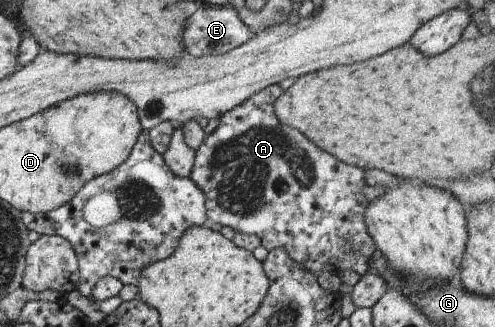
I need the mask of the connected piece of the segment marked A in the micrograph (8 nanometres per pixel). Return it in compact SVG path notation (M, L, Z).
M280 85L268 86L264 90L254 94L252 98L249 98L244 104L236 106L230 110L226 111L220 117L220 124L218 127L212 131L210 134L205 134L204 140L200 145L200 148L195 150L195 163L194 168L192 168L192 174L190 178L200 186L200 190L203 190L206 194L206 210L208 210L208 225L218 222L222 226L230 226L235 232L242 232L244 234L256 235L261 240L261 245L267 248L269 251L275 248L281 248L289 252L291 257L299 264L305 264L306 269L308 269L312 274L318 275L322 272L337 273L344 272L344 270L354 270L358 274L363 275L369 271L368 263L372 259L376 245L374 244L372 235L366 226L366 221L364 220L364 210L368 206L368 200L366 196L362 193L362 188L364 188L364 172L356 166L348 166L344 162L338 162L336 158L330 158L330 154L322 152L318 146L312 146L312 142L302 136L300 130L280 124L280 120L274 112L274 102L280 98L280 95L284 92Z

